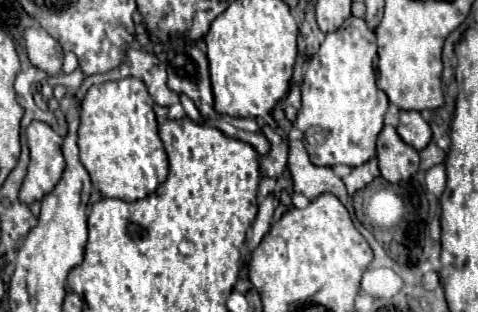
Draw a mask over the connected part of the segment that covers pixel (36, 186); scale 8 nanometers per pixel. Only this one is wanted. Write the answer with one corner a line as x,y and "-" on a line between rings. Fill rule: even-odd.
32,122
26,130
30,146
30,166
20,188
20,202
42,202
54,190
66,168
62,156
62,138
44,122

